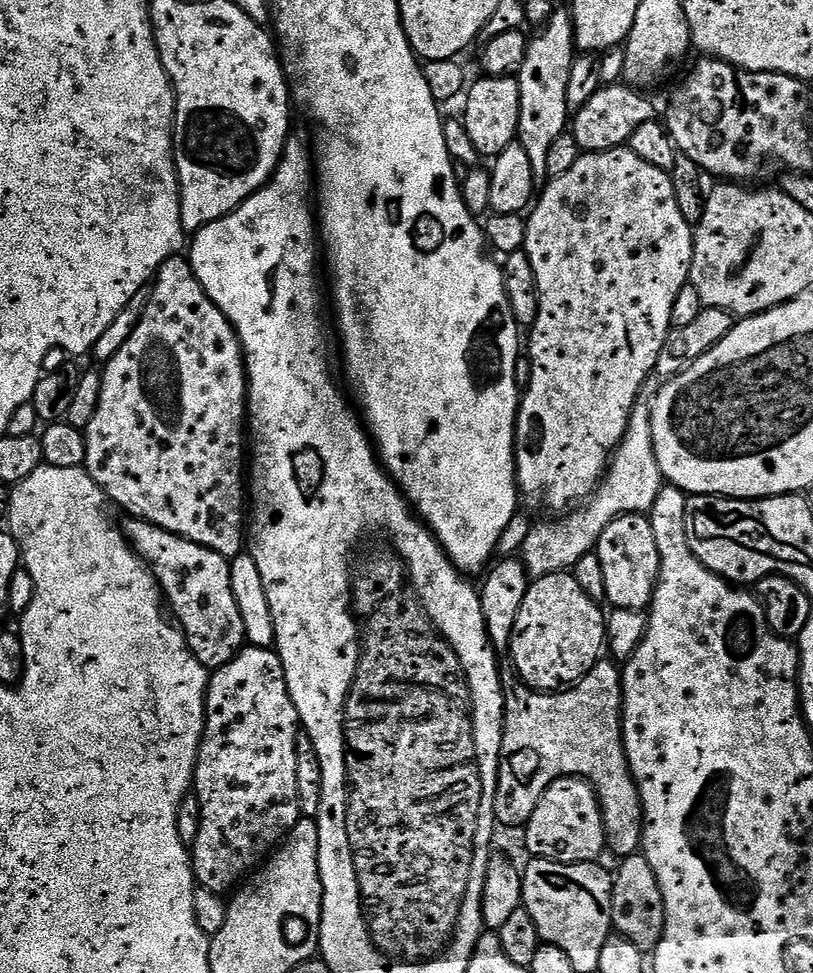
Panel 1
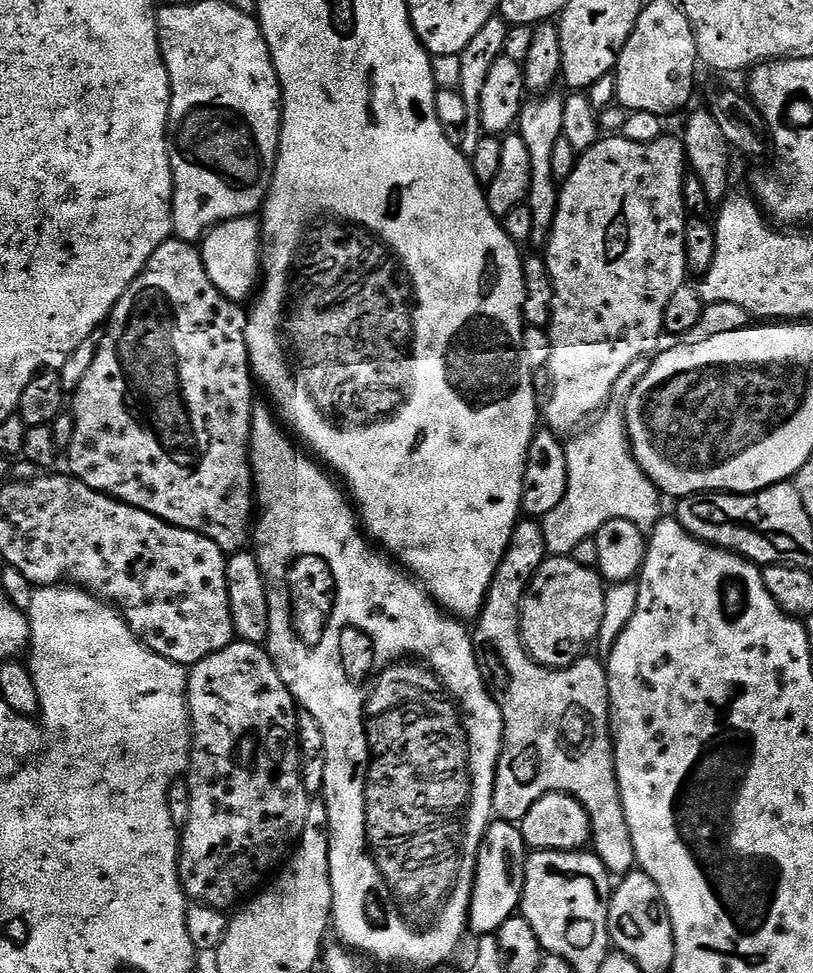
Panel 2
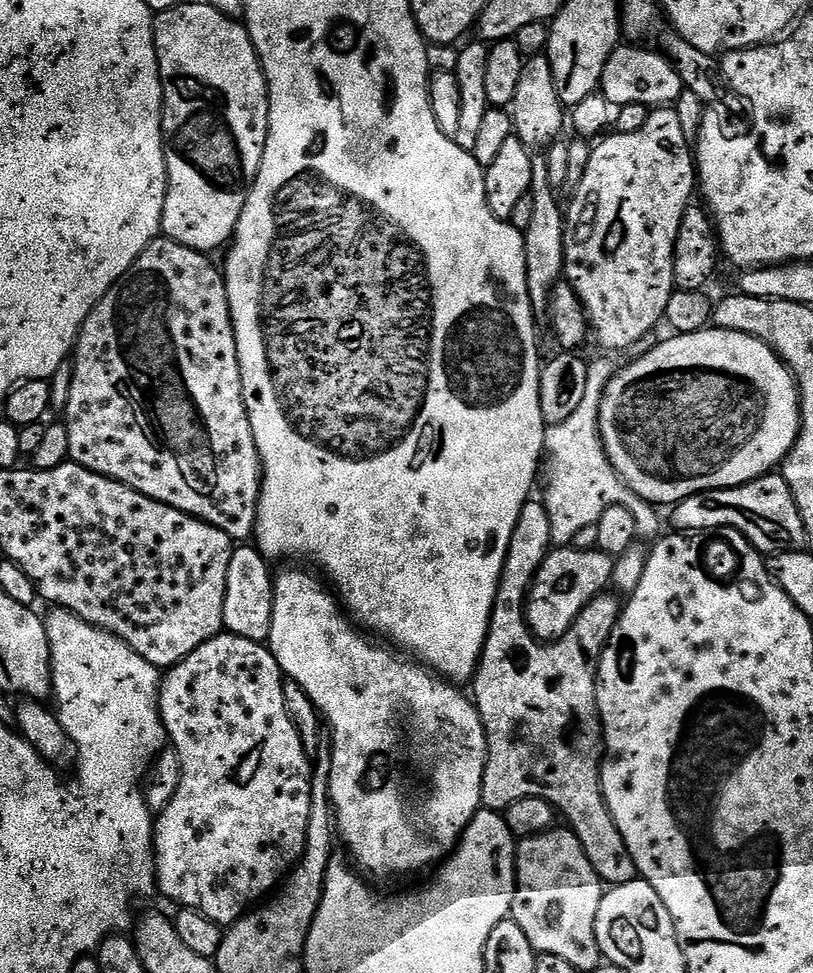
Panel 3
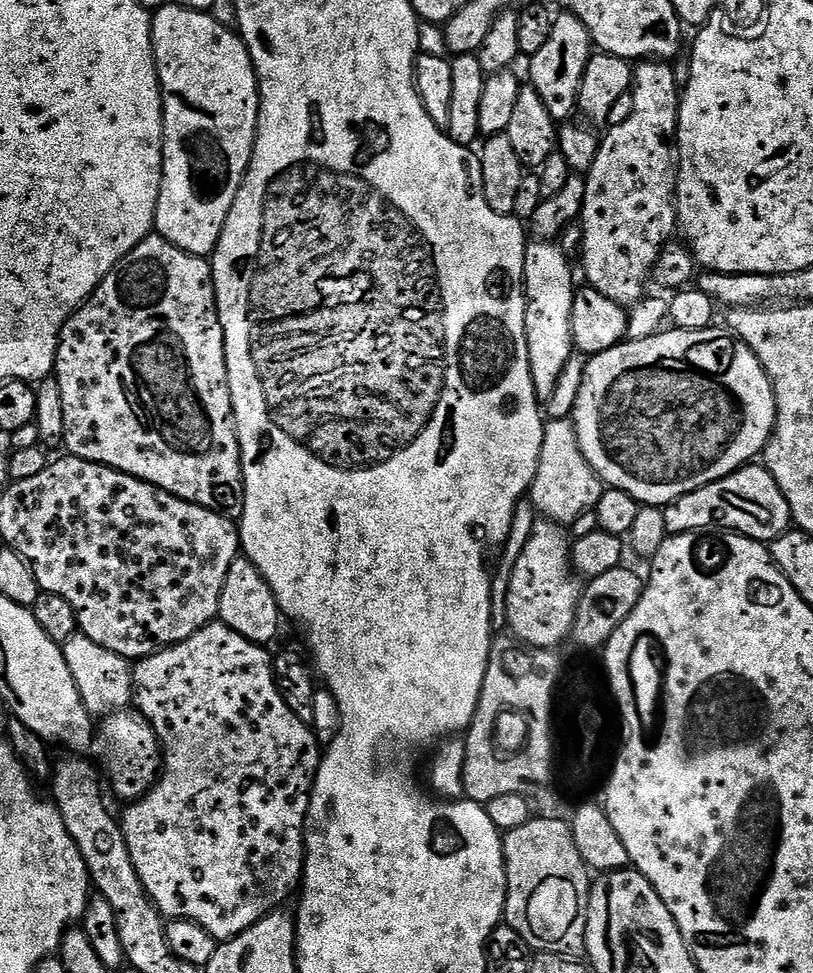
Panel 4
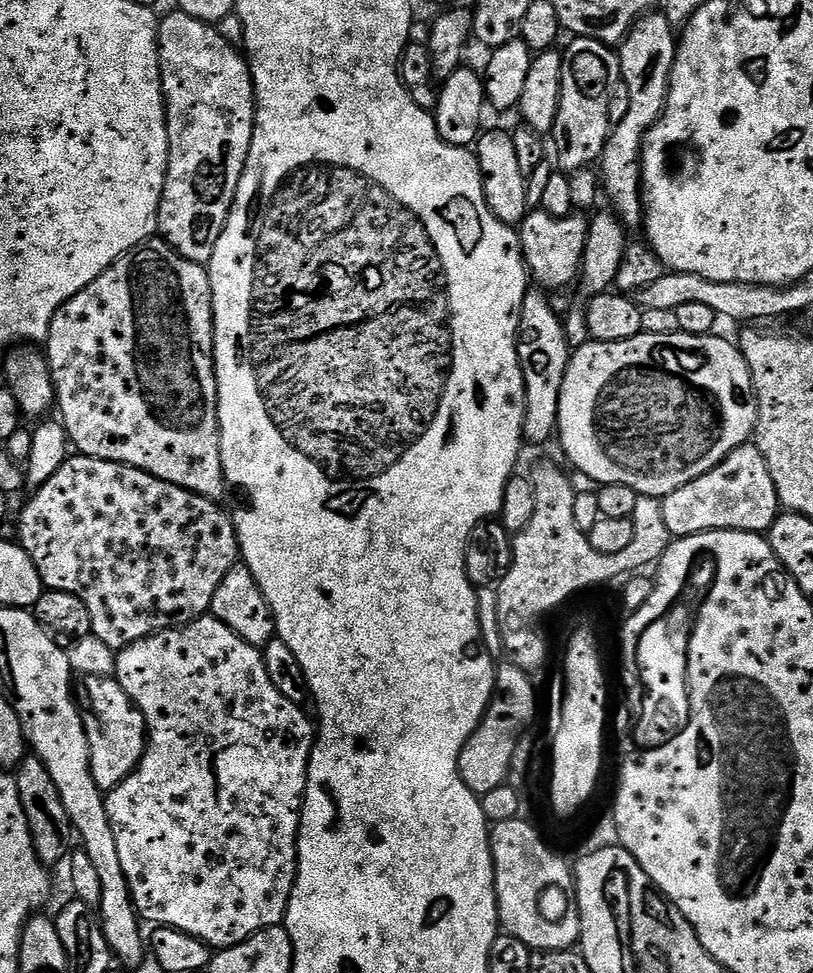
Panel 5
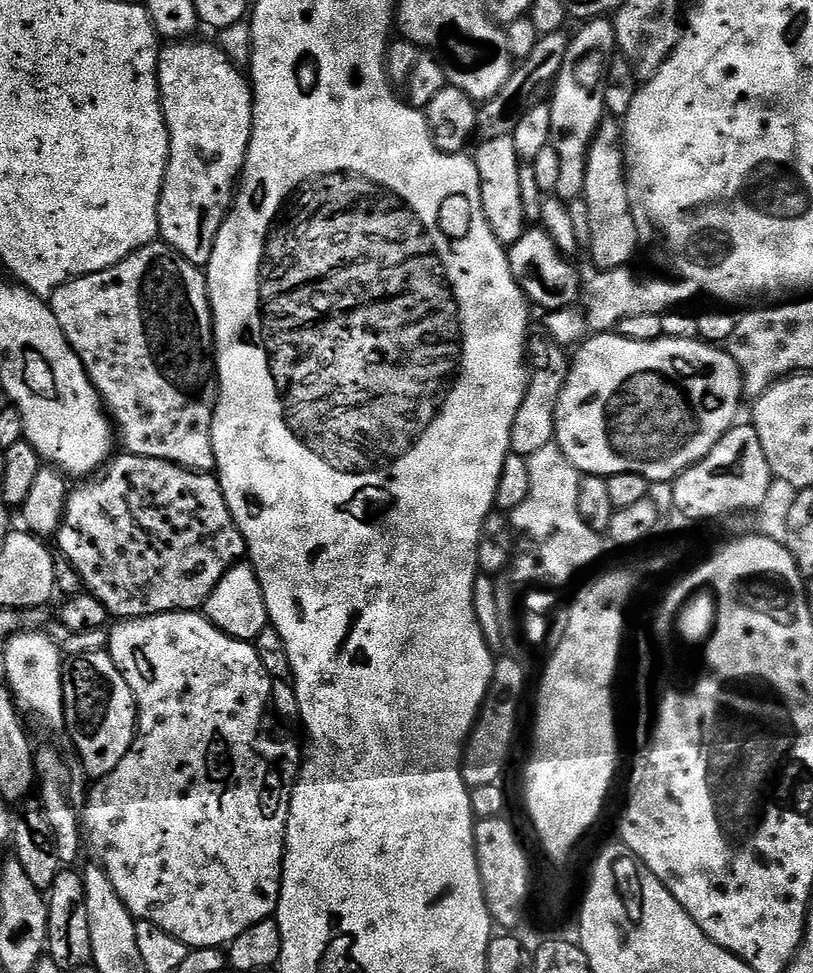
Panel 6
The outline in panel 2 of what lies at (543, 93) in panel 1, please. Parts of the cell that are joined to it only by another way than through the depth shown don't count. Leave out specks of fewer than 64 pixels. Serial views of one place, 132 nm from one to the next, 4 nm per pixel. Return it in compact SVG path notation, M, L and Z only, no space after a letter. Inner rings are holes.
M544 94L539 98L532 98L524 105L518 121L518 134L522 142L526 142L526 150L530 150L530 190L528 191L527 204L530 214L534 214L534 230L531 243L543 245L552 230L554 214L560 201L560 188L550 170L552 155L554 155L554 142L562 139L562 106L564 96Z

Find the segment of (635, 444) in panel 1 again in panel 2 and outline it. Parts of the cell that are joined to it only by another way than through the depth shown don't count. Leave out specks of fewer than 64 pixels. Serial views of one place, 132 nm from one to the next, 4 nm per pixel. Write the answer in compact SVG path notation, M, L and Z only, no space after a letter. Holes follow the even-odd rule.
M646 356L634 361L626 374L622 374L620 383L614 386L608 405L599 413L598 419L572 438L577 440L567 441L566 498L562 498L562 502L558 502L558 506L554 506L554 510L550 510L550 514L542 518L544 547L549 555L571 555L579 542L593 539L596 532L602 530L602 526L606 526L606 522L611 520L634 522L638 530L646 534L651 534L656 529L656 523L661 520L662 493L642 470L642 466L638 466L624 421L628 393L642 382L642 378L646 378L646 370L650 370L651 365L652 360Z

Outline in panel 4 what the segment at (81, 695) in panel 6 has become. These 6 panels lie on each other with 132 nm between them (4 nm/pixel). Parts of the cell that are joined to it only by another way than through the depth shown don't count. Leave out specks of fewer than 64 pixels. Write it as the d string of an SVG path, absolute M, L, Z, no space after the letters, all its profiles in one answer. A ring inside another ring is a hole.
M124 710L108 724L108 776L106 772L106 784L112 787L112 792L123 802L141 800L153 786L162 771L162 745L159 735L152 728L152 723L141 716L139 711Z

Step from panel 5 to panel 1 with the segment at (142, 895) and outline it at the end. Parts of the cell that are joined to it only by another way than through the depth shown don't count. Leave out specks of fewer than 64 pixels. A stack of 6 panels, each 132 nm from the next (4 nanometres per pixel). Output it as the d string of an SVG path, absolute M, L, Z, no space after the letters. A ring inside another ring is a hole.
M245 647L229 664L215 669L211 673L208 682L208 697L206 698L206 714L204 715L204 741L200 744L200 753L196 759L196 778L194 781L194 795L200 803L202 822L198 826L198 838L190 845L192 873L195 874L199 887L214 890L221 894L231 893L287 837L292 827L302 819L298 806L298 778L296 777L296 737L300 727L300 715L296 713L296 707L288 693L282 662L272 648Z

